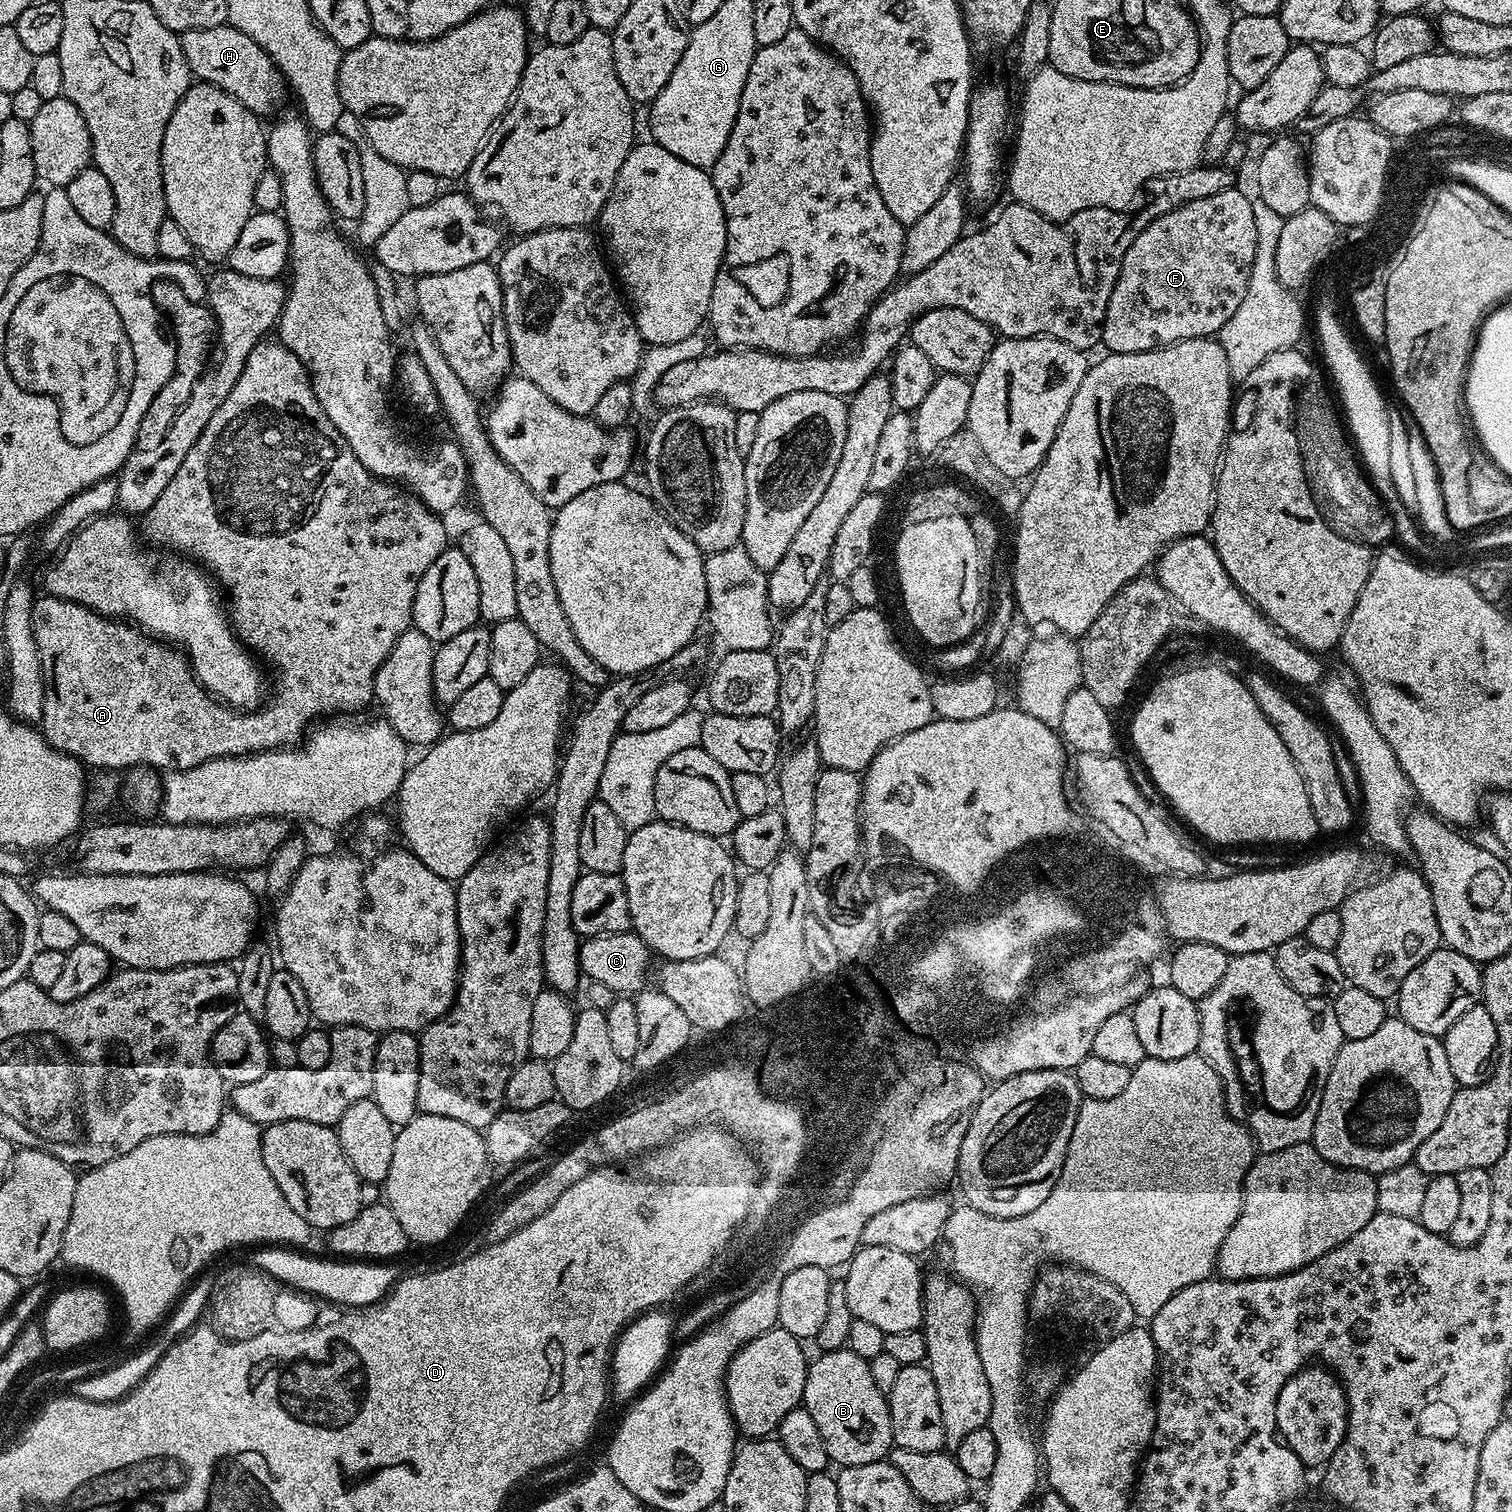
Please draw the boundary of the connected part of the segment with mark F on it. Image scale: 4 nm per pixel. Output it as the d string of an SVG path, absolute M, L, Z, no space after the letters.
M1233 186L1218 194L1210 194L1210 198L1198 198L1192 202L1186 202L1182 206L1154 218L1154 222L1146 225L1138 234L1138 238L1134 238L1134 242L1130 242L1130 250L1126 250L1126 258L1122 258L1122 270L1118 274L1114 294L1110 294L1110 302L1100 335L1103 347L1108 347L1105 349L1109 353L1138 354L1139 352L1149 352L1155 348L1165 348L1176 344L1179 340L1189 340L1199 336L1212 338L1222 330L1222 326L1226 326L1226 322L1230 322L1230 318L1234 318L1238 306L1242 306L1242 298L1246 298L1250 270L1254 266L1254 254L1256 253L1256 209L1253 201L1248 201L1238 188Z

